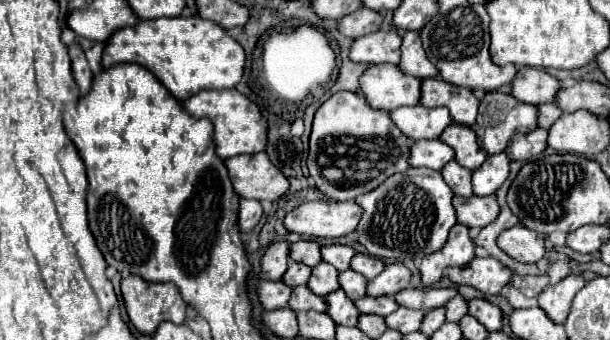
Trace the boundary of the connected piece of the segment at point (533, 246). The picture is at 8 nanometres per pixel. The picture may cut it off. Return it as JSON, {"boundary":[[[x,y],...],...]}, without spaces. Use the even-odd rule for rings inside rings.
{"boundary":[[[522,224],[500,232],[498,246],[518,262],[538,262],[544,256],[544,242],[536,238],[536,232],[524,228]]]}

